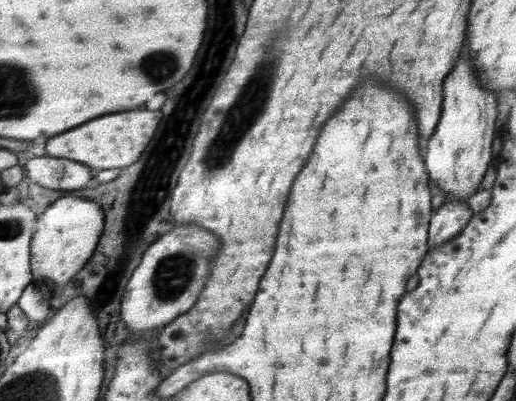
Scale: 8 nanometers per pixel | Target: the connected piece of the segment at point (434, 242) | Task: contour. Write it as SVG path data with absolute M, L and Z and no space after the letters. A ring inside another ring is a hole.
M453 200L440 206L431 220L431 247L437 248L462 233L469 220L473 219L473 210L465 200Z

